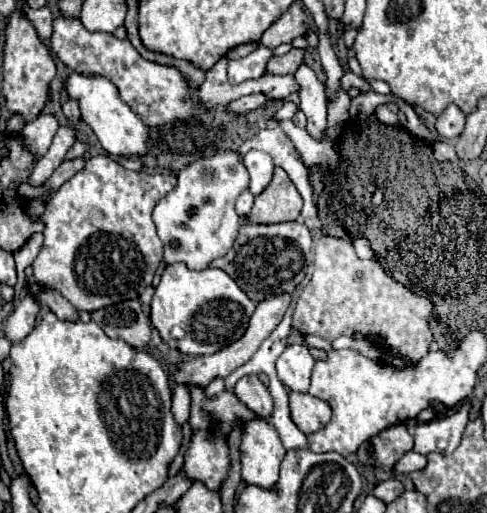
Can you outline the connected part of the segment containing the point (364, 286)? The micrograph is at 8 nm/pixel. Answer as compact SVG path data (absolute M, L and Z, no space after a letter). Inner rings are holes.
M322 236L316 240L314 274L296 300L292 328L304 334L316 334L328 342L340 336L362 334L418 362L428 354L428 346L434 342L430 330L432 314L434 304L426 300L426 296L396 282L384 272L380 262L360 260L354 252L352 238Z

